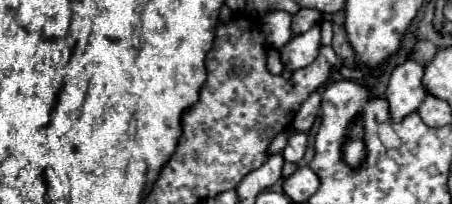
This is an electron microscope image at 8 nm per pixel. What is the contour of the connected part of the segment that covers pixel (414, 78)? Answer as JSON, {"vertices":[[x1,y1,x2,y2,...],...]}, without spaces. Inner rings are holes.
{"vertices":[[404,62,394,68,386,90,392,120,402,120,406,114,418,110,418,106,426,98,422,78,424,66,418,62]]}

